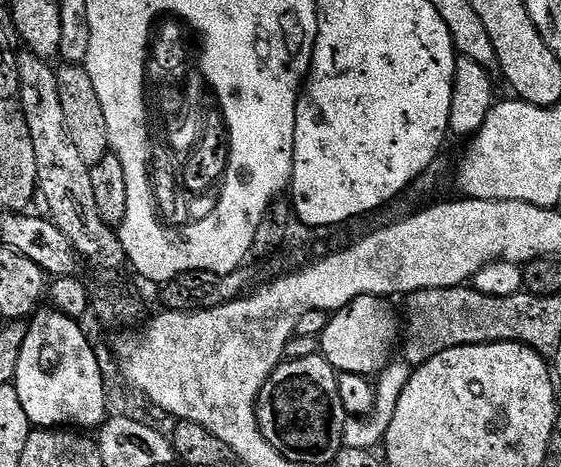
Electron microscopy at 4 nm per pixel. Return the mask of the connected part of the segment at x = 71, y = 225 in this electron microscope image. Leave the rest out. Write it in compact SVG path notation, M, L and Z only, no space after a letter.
M30 54L18 57L19 89L25 122L29 122L29 134L33 137L33 151L37 153L39 186L37 191L45 194L49 201L51 223L69 238L80 261L92 264L95 268L119 268L128 263L119 233L114 227L101 222L101 213L93 198L93 178L91 165L81 159L73 138L65 126L65 110L61 110L61 96L57 90L57 72L48 61Z

